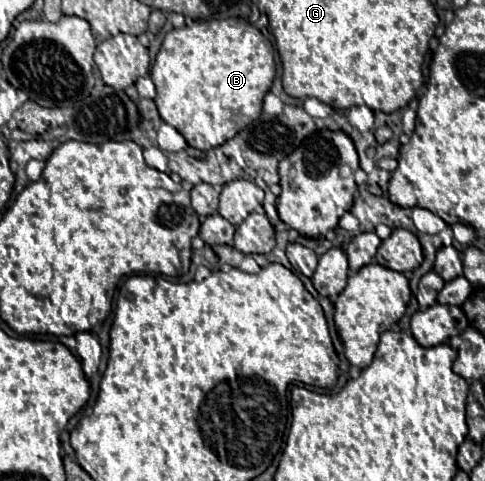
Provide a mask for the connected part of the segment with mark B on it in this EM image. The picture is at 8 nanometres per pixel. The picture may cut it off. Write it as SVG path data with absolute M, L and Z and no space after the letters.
M225 18L225 20L203 20L191 26L171 30L151 68L151 80L157 88L155 104L161 118L177 128L187 144L197 150L211 150L233 136L261 116L263 98L269 92L275 78L275 58L271 42L247 20Z

